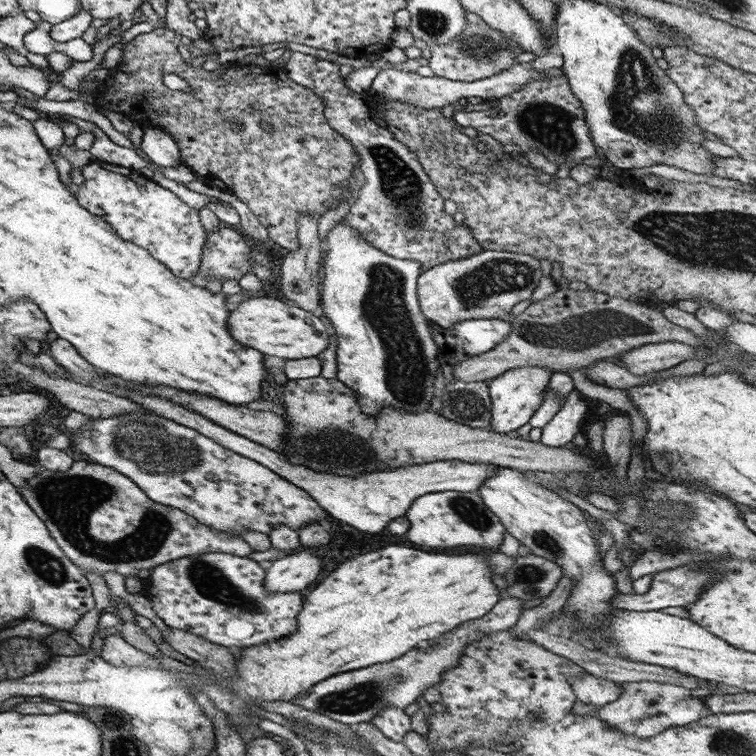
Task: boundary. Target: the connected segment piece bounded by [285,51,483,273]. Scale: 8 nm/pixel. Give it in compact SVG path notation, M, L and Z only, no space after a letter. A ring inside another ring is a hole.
M292 51L290 59L285 65L287 75L294 82L310 88L324 102L323 112L331 128L342 134L354 150L360 154L360 170L365 176L365 183L350 203L349 214L342 221L348 223L364 241L374 248L389 254L392 258L414 260L420 262L422 273L438 264L470 258L472 254L480 254L483 248L478 239L472 235L472 229L467 225L457 224L454 217L444 211L444 199L430 180L418 155L411 151L404 143L398 141L388 129L378 125L369 110L368 99L358 96L345 85L345 79L340 75L340 64Z

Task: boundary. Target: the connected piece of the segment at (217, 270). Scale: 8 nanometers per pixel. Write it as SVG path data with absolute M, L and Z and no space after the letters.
M221 226L215 232L206 231L206 244L204 244L204 250L202 250L200 270L190 280L194 285L199 287L206 287L211 278L217 278L222 283L230 279L240 280L247 272L254 272L254 265L266 265L266 267L270 267L268 266L268 262L270 262L270 258L266 254L259 253L252 256L252 252L246 241L232 227Z

